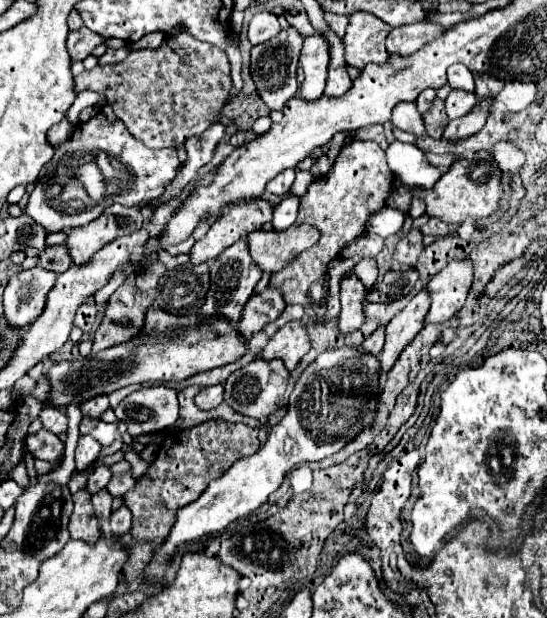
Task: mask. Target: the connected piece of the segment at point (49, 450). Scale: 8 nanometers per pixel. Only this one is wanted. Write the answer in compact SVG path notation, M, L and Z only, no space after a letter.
M41 429L37 435L29 435L27 441L27 451L33 455L33 459L41 459L41 461L61 461L63 459L63 451L65 445L61 443L61 439L45 429Z

